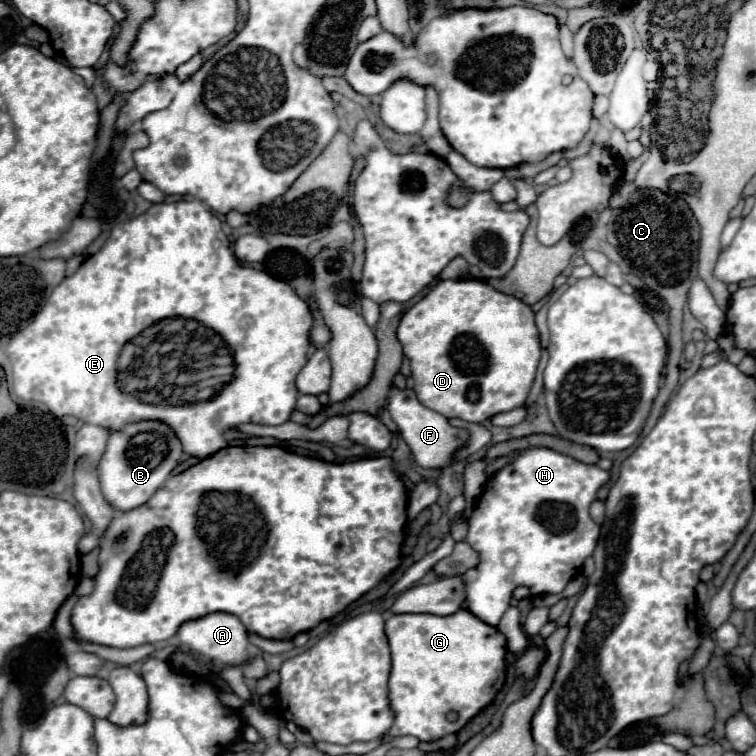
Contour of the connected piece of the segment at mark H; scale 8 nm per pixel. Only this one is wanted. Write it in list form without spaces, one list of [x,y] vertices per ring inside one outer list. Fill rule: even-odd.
[[[528,448],[512,458],[510,464],[500,468],[484,484],[484,492],[478,498],[472,516],[468,518],[466,542],[480,554],[480,564],[466,572],[466,590],[470,612],[490,626],[498,626],[498,620],[510,606],[512,590],[526,586],[532,596],[558,594],[564,586],[580,574],[584,560],[594,552],[600,526],[590,518],[590,504],[596,500],[598,490],[610,480],[610,472],[582,464],[570,456],[554,452],[550,448]]]

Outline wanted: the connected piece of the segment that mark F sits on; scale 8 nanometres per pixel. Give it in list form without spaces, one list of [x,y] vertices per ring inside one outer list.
[[[392,388],[392,396],[388,400],[388,412],[390,412],[392,420],[396,422],[402,438],[408,444],[408,448],[412,450],[414,460],[422,468],[444,468],[444,466],[448,466],[452,452],[458,450],[468,438],[466,430],[452,428],[442,414],[436,414],[434,410],[428,410],[426,406],[422,406],[418,402],[414,390],[408,390],[408,388],[406,390]]]

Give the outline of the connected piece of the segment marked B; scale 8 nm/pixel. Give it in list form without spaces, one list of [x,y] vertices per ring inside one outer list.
[[[140,420],[112,432],[106,452],[102,454],[98,464],[100,486],[106,502],[116,510],[132,510],[142,506],[166,482],[170,472],[178,466],[180,456],[180,440],[164,422]]]

